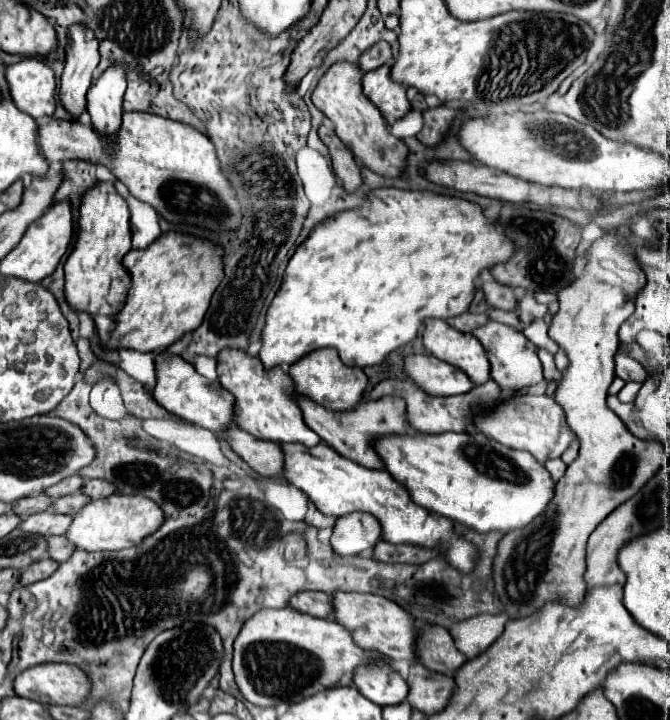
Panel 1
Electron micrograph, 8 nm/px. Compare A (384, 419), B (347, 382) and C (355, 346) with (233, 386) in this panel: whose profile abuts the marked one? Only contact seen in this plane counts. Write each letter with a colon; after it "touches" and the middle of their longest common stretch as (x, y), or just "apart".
A: touches (303, 417)
B: touches (290, 378)
C: touches (269, 368)

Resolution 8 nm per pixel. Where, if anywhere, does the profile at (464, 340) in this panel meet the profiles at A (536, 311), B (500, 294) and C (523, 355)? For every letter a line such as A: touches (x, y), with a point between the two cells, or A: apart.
A: apart
B: apart
C: touches (485, 352)

